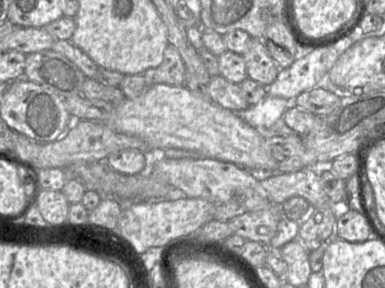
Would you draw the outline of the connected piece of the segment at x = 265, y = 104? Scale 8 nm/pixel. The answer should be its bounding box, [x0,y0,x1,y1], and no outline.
[231,95,295,129]

